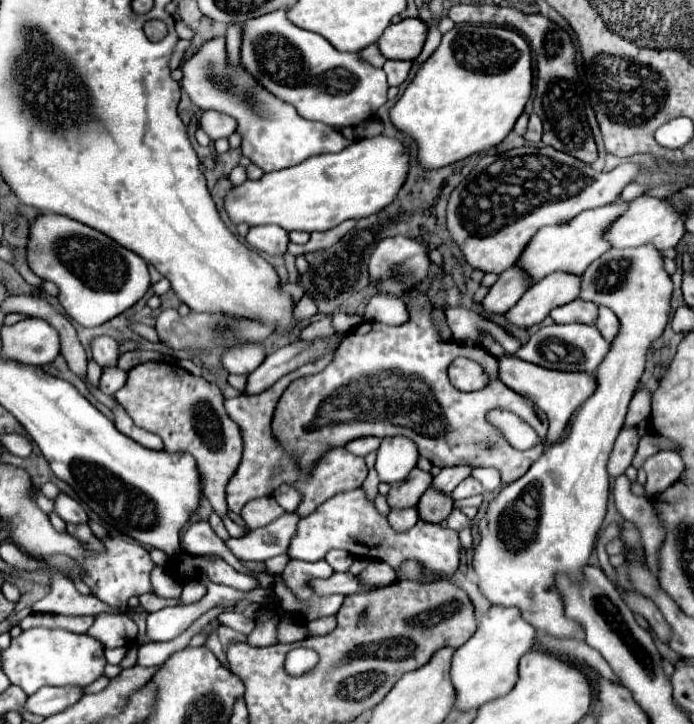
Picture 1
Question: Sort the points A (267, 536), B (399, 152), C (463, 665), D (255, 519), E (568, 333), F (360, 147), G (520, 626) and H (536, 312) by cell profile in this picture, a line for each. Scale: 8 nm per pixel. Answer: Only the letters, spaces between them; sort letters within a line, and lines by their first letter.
A
B F
C G
D
E
H

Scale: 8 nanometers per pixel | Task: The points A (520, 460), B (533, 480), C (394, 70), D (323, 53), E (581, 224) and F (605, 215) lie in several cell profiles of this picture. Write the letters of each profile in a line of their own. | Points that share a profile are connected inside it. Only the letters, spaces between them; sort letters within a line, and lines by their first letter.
A
B
C
D
E F

